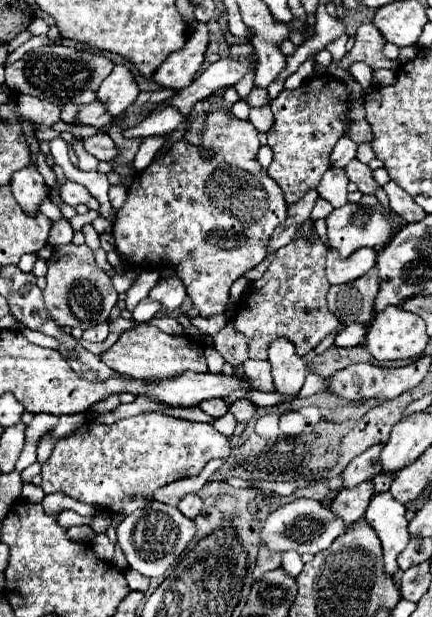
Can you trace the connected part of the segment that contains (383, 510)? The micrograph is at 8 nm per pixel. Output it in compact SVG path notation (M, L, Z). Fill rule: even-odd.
M380 492L372 496L372 502L364 516L382 540L384 572L390 576L398 574L400 568L396 564L396 558L410 540L408 520L404 518L404 512L406 508L402 502L398 502L390 492Z

